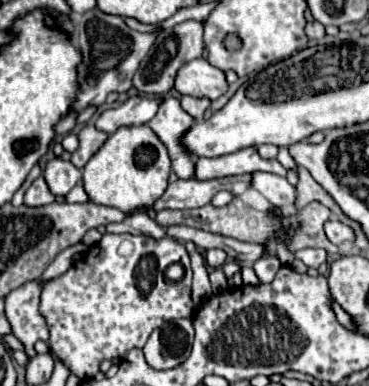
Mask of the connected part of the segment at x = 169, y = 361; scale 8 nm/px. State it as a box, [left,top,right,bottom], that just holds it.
[144,319,194,369]

